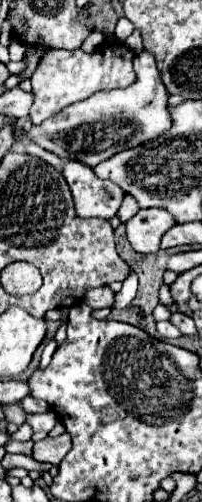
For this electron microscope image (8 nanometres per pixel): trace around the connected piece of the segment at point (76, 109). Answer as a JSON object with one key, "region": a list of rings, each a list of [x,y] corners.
{"region":[[[145,51],[139,53],[133,59],[133,69],[137,75],[135,83],[125,89],[99,91],[85,101],[77,101],[65,107],[57,115],[45,119],[41,125],[31,127],[31,139],[61,159],[69,157],[95,167],[119,151],[139,147],[145,141],[165,135],[171,129],[171,113],[167,103],[171,95],[161,81],[153,55]]]}

